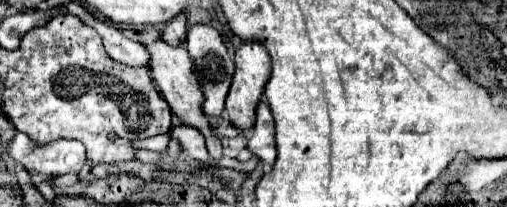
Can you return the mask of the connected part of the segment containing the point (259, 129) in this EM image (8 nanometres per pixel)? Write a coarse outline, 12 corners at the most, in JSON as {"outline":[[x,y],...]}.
{"outline":[[265,102],[249,134],[249,150],[265,164],[277,158],[275,122]]}

